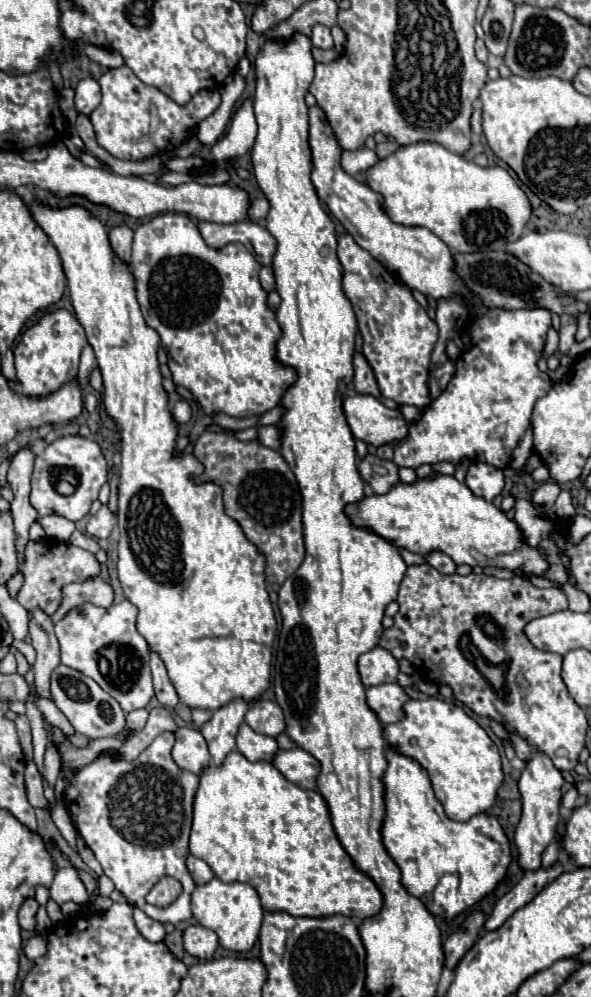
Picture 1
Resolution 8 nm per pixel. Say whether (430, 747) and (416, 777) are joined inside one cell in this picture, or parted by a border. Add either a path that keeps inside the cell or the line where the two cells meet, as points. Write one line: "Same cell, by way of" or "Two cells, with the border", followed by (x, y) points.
Two cells, with the border (388, 747), (405, 757), (410, 757), (425, 769), (431, 780), (435, 795), (441, 802), (445, 815), (449, 819), (465, 822), (479, 813), (487, 812)

